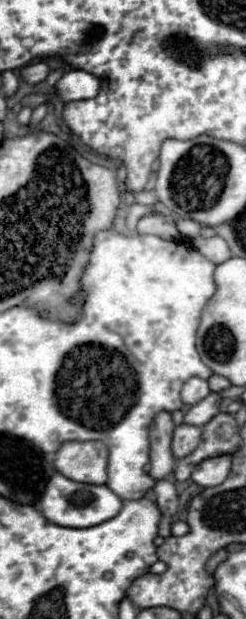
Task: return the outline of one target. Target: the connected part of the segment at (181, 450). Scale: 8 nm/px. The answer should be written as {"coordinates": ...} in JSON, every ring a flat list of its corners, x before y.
{"coordinates":[[189,424,177,426,173,432,173,442,171,442,173,456,181,460,187,454,191,454,195,450,195,444,199,444,199,436,201,436,201,428,195,428]]}

